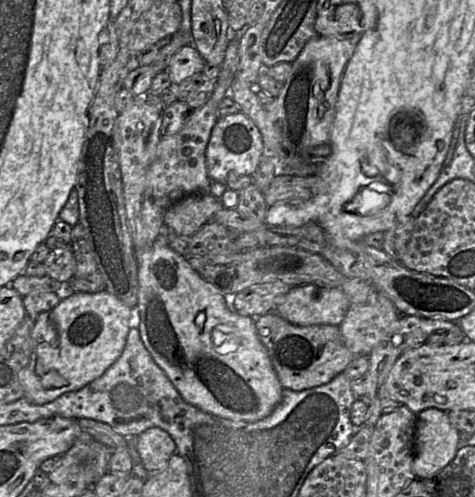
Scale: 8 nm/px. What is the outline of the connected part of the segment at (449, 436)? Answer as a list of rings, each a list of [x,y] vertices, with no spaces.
[[[429,408],[417,414],[413,462],[416,479],[432,477],[454,459],[459,435],[447,412]]]

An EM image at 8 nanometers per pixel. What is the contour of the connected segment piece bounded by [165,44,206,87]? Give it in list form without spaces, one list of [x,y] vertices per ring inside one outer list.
[[[193,44],[183,46],[171,59],[165,72],[172,85],[179,86],[195,74],[201,73],[206,63]]]

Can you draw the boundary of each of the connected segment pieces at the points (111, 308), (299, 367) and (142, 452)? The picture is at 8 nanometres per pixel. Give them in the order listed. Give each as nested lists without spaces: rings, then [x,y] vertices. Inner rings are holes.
[[[106,290],[96,293],[76,292],[70,293],[65,291],[64,297],[54,308],[41,313],[34,322],[31,331],[31,355],[29,363],[19,372],[19,382],[24,390],[24,398],[38,405],[49,403],[64,393],[77,391],[99,378],[104,372],[120,357],[126,344],[126,338],[130,328],[133,325],[134,310],[124,304],[116,296]]]
[[[274,312],[252,318],[259,340],[284,389],[303,391],[327,384],[355,358],[345,346],[339,326],[296,326]]]
[[[151,427],[143,431],[136,438],[136,450],[143,467],[148,472],[164,470],[176,452],[176,445],[171,436],[158,427]]]

